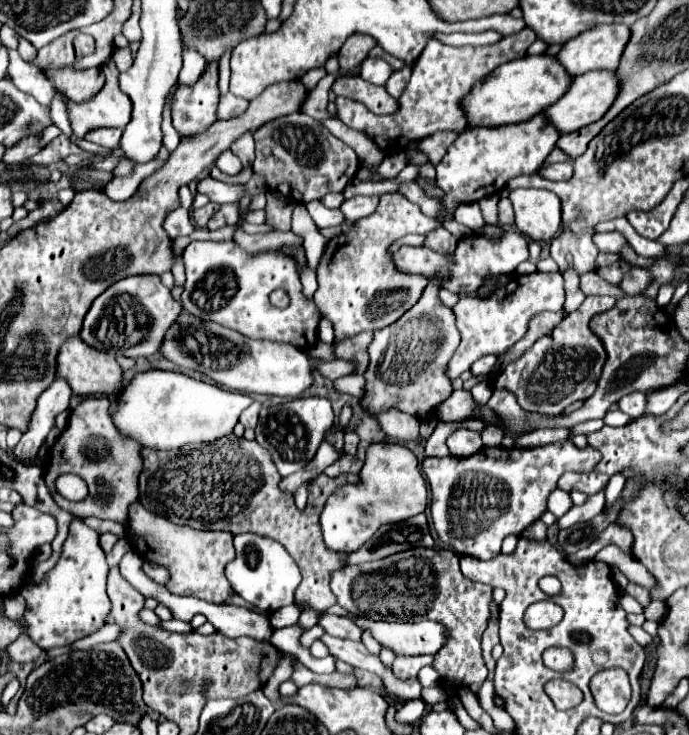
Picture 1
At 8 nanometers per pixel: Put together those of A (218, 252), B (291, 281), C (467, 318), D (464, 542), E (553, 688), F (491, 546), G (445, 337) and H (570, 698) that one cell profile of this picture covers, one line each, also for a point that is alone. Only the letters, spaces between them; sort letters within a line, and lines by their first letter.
A B
C
D F
E H
G

